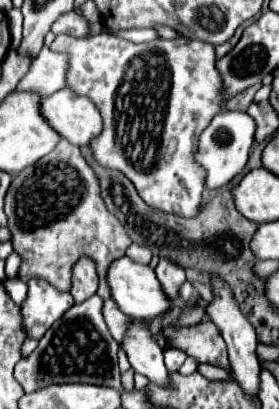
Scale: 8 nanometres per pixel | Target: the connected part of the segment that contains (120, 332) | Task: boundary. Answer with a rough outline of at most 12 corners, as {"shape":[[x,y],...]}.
{"shape":[[113,299],[104,301],[102,313],[111,335],[119,343],[137,323],[123,315]]}

